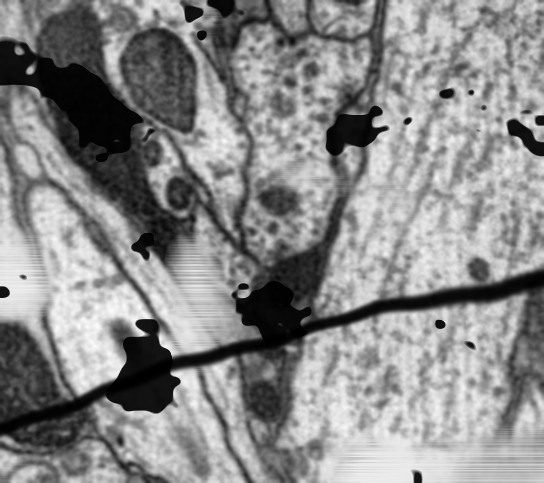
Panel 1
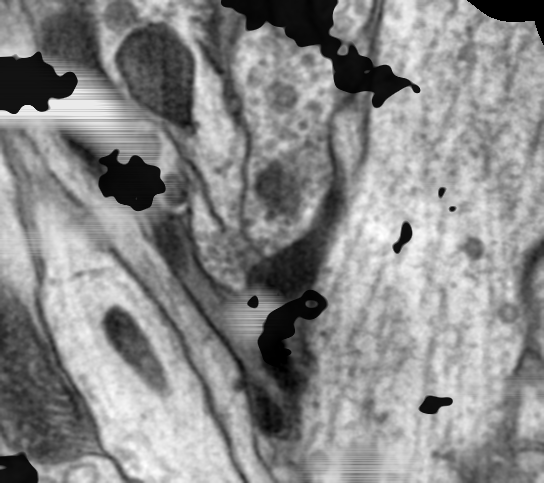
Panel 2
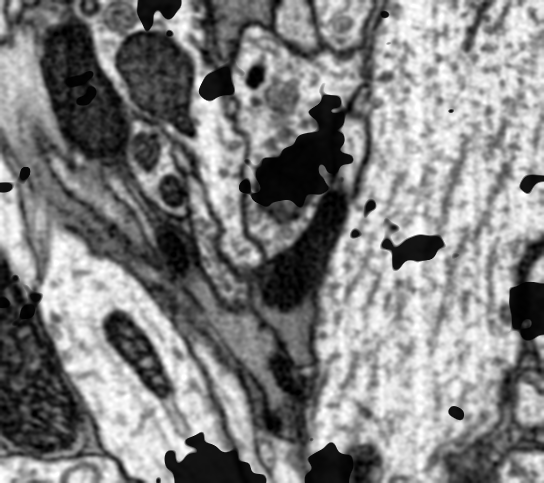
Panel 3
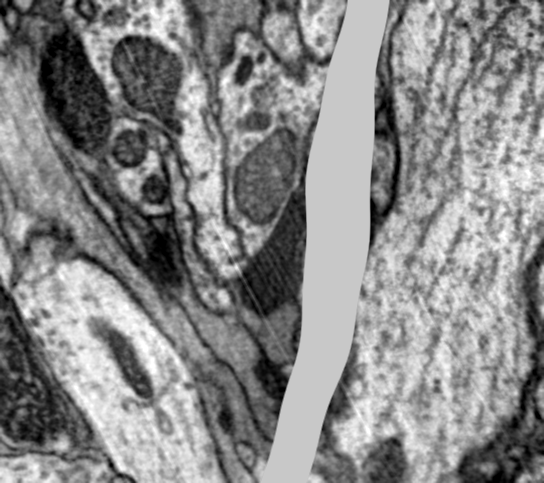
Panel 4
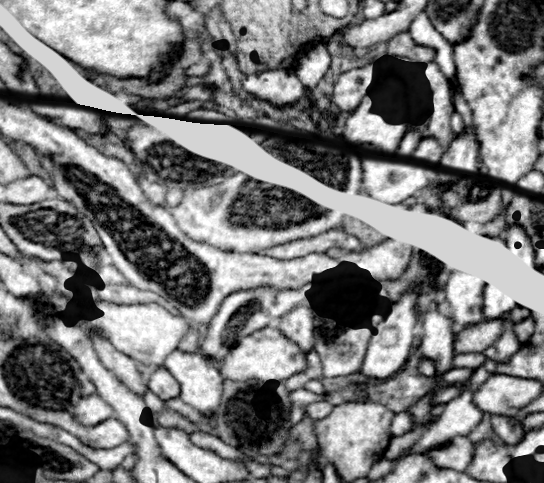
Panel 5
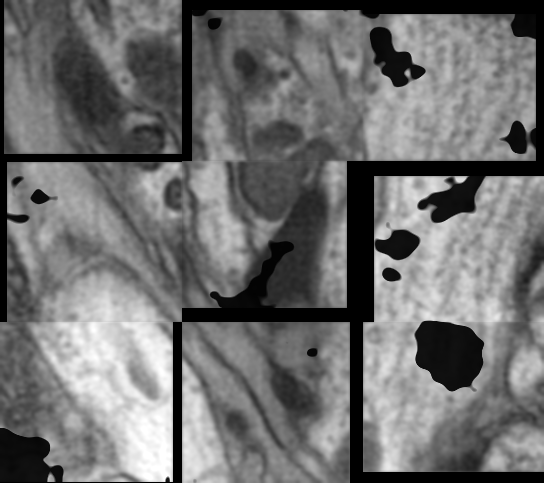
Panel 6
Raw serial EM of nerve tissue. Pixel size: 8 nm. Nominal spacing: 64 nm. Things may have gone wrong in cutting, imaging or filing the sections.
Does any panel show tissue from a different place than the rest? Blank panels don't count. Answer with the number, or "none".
5

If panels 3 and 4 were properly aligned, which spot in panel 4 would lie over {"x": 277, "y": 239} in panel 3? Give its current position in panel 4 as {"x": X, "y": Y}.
{"x": 253, "y": 235}

